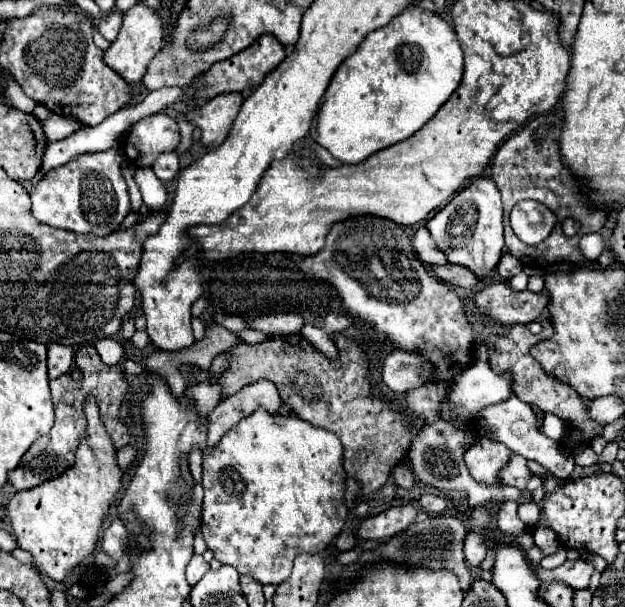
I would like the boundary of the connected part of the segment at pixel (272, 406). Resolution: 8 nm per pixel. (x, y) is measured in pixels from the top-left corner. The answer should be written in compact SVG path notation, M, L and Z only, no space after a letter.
M260 379L242 387L238 393L224 397L214 411L210 413L210 445L214 447L224 433L228 433L234 425L238 425L244 417L254 413L258 407L264 407L270 413L276 413L282 407L282 399L278 387L272 381Z

